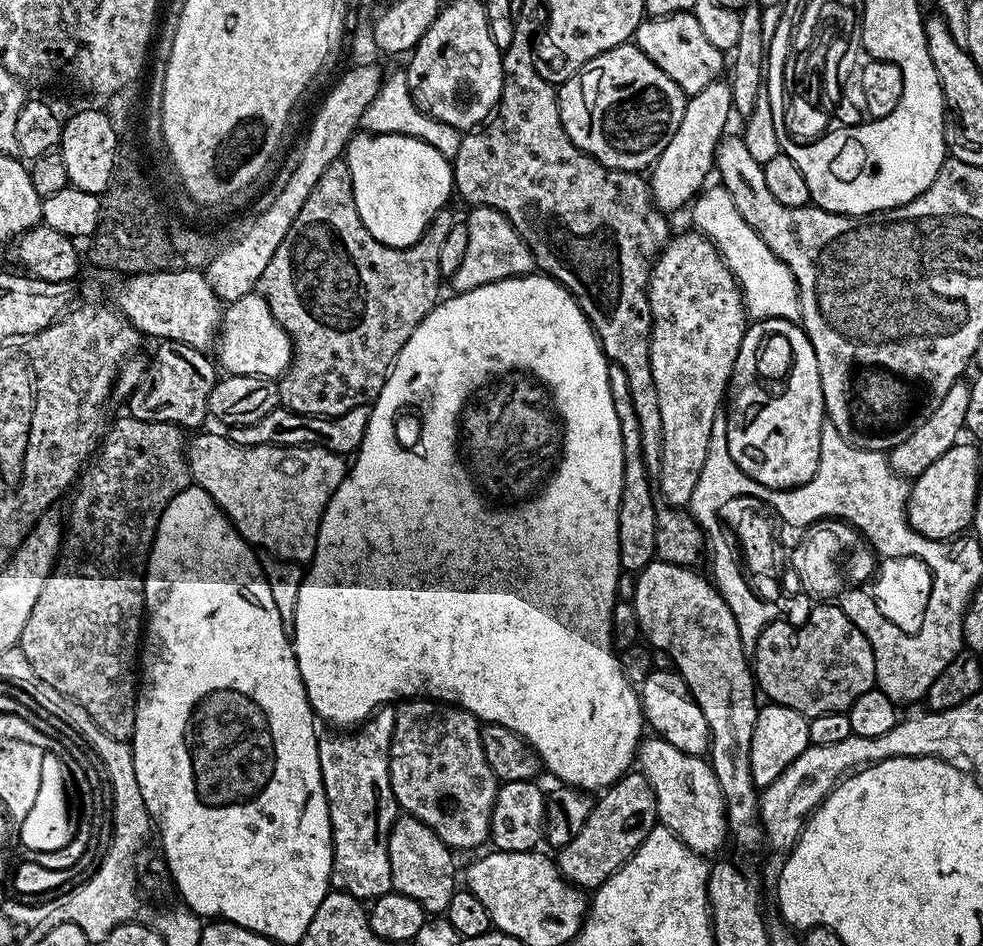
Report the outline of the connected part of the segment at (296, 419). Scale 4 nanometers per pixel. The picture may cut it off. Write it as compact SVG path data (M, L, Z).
M366 404L354 406L354 410L346 410L346 414L335 418L303 416L297 412L291 412L289 408L277 406L270 414L266 414L266 418L258 418L258 422L233 427L230 438L242 448L259 444L289 444L290 446L309 444L310 446L322 446L331 452L352 454L359 449L360 443L364 441L371 413L371 407Z

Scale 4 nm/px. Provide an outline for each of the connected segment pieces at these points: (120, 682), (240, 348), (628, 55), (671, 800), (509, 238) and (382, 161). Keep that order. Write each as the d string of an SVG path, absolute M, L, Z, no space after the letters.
M127 414L121 416L121 420L113 422L112 429L109 430L108 437L104 440L104 445L101 448L99 445L98 451L91 457L87 467L81 471L74 485L74 491L71 493L71 496L73 495L72 505L68 508L68 520L66 516L66 531L60 555L56 558L56 565L52 567L51 574L46 578L46 586L42 586L42 594L38 594L38 602L34 602L34 610L30 610L30 618L26 618L26 626L22 630L18 646L22 654L26 654L30 666L34 666L34 674L38 674L38 678L42 678L46 686L54 686L54 690L78 702L78 706L82 706L82 710L86 710L86 714L90 714L90 718L94 718L96 725L106 734L110 734L110 738L128 742L134 734L134 718L136 717L138 649L142 644L142 617L145 615L144 573L148 571L148 555L152 552L158 522L166 506L170 506L174 494L182 494L182 490L189 488L193 479L192 471L188 469L186 436L177 424L139 420Z
M256 290L231 301L223 309L218 333L219 348L219 367L229 376L279 378L292 362L292 339L288 337L288 331L276 321L274 314L270 314L266 298L262 298Z
M634 42L619 44L608 52L601 52L586 62L581 71L567 78L569 80L564 85L559 85L558 99L562 126L570 142L574 142L578 150L592 156L604 168L638 173L651 169L682 122L686 94L676 85L674 78L658 70L658 66L654 66L654 62L650 62L650 58L646 58L644 51Z
M649 738L641 739L640 747L638 749L638 770L642 773L645 778L650 782L650 786L654 790L654 798L656 799L656 819L659 821L661 825L665 828L669 828L670 831L680 841L685 844L690 850L694 850L695 852L699 852L701 856L708 858L711 857L711 852L716 852L720 847L723 846L724 843L729 843L730 833L728 831L728 805L724 802L724 795L722 794L722 786L718 786L718 778L714 774L714 770L712 769L711 763L704 756L691 756L690 754L686 754L682 750L678 750L678 746L670 746L670 742L666 742L665 740L661 740L659 738L651 738L652 740L648 740Z
M473 207L466 217L468 237L466 238L466 258L462 266L450 278L453 293L478 290L478 286L493 284L499 280L509 280L515 276L526 276L533 271L532 255L522 242L518 230L496 208Z
M385 132L353 135L348 142L346 159L354 186L354 206L358 206L358 218L362 218L366 230L375 240L391 248L408 248L417 244L433 218L445 211L447 204L444 203L454 192L449 157L438 154L434 146L413 136L395 136Z

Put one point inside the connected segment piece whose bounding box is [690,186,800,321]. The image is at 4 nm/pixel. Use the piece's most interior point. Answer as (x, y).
(769, 291)

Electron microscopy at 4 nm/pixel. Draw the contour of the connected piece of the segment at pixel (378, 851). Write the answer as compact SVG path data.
M381 706L355 730L340 730L337 736L319 741L318 762L322 770L324 793L332 827L332 879L333 889L348 892L355 900L371 902L392 891L388 835L398 815L394 790L390 786L388 747L394 738L395 707Z

